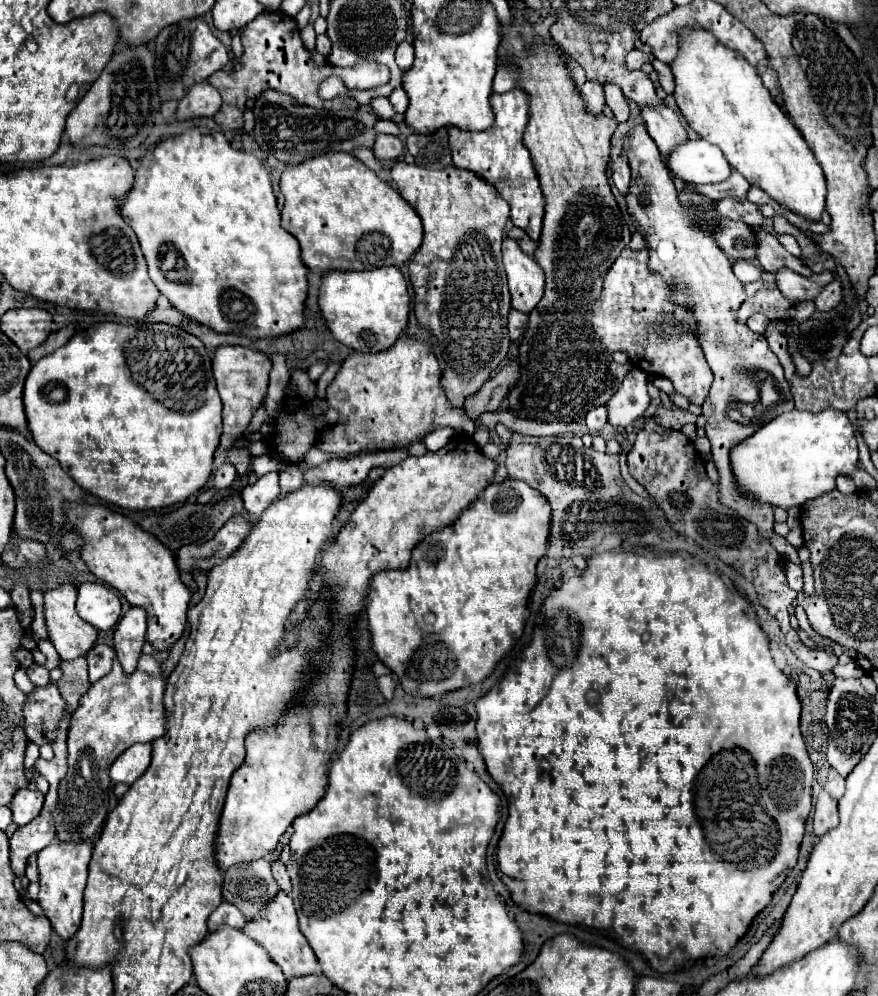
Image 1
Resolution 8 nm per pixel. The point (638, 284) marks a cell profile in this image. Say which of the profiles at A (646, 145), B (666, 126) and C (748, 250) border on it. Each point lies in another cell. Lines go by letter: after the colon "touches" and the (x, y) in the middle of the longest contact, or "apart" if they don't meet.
A: touches (692, 317)
B: apart
C: apart

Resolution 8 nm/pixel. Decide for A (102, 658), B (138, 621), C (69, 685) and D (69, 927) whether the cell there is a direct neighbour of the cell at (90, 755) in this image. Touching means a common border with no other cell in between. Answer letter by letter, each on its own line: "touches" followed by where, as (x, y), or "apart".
A: touches (106, 673)
B: touches (123, 668)
C: touches (80, 699)
D: touches (76, 838)

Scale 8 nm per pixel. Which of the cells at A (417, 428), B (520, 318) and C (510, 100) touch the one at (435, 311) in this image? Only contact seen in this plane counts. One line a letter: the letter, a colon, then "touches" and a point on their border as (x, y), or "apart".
A: touches (444, 389)
B: touches (507, 326)
C: touches (489, 183)

